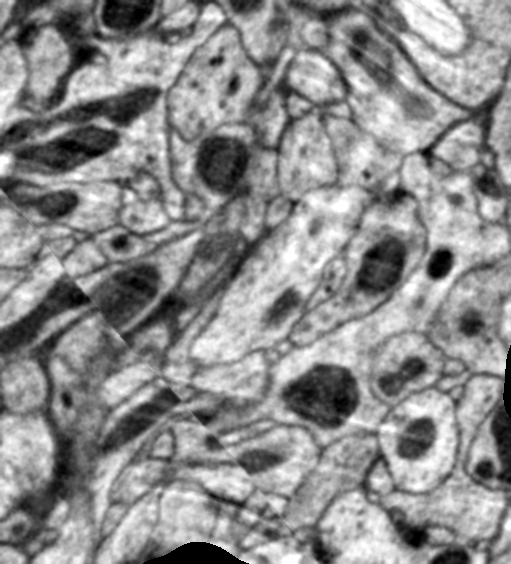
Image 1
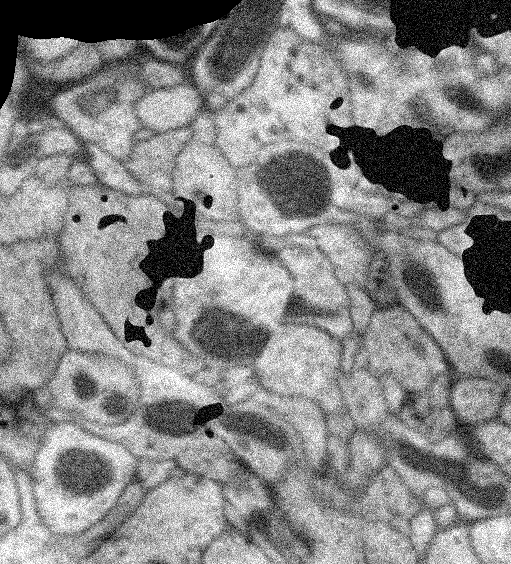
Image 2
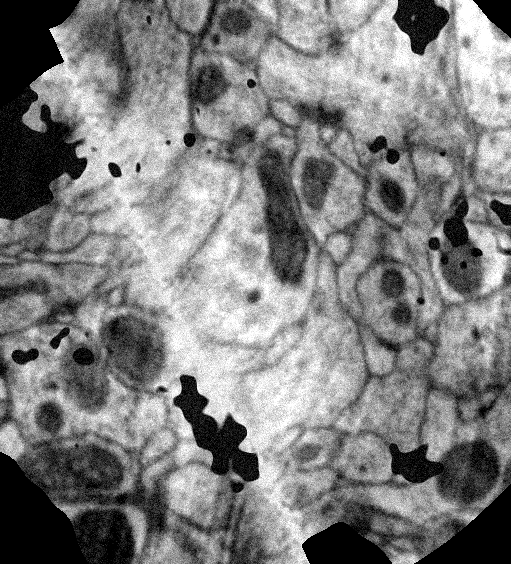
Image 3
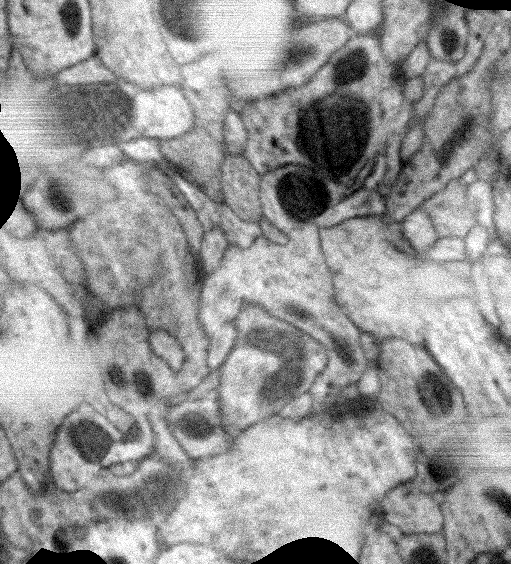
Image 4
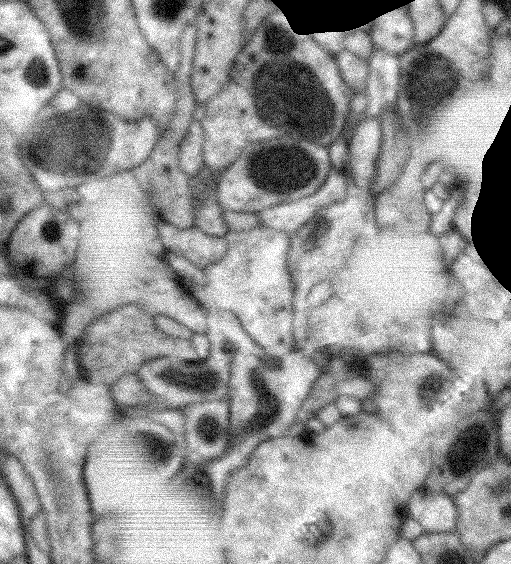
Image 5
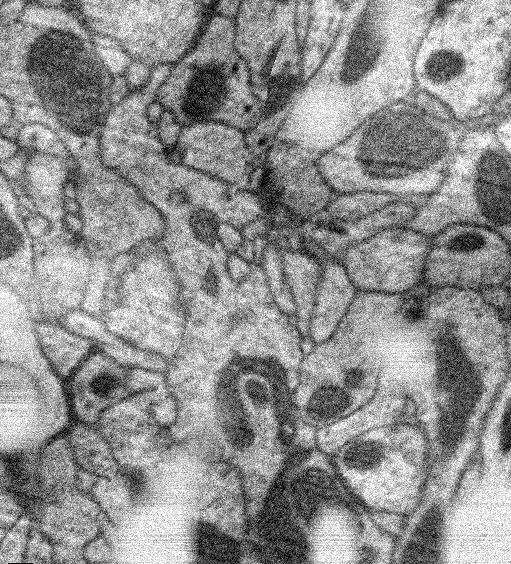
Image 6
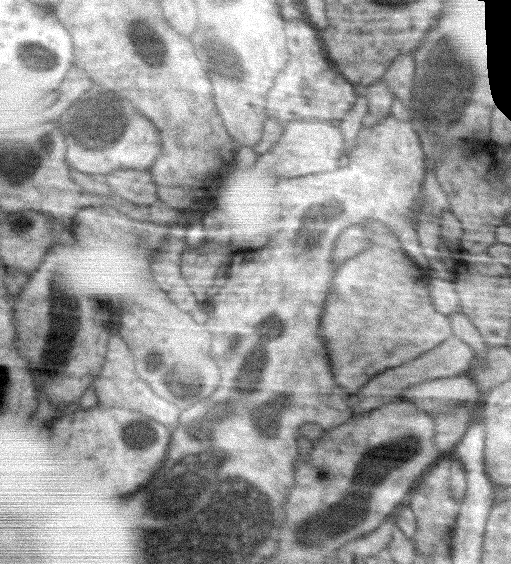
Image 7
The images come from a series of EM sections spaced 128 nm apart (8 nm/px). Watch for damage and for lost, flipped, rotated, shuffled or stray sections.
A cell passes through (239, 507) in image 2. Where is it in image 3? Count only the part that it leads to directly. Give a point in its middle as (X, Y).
(375, 236)

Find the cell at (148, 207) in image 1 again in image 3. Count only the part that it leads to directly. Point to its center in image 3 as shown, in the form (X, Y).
(94, 249)

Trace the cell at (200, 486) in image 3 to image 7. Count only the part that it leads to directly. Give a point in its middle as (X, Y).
(104, 136)

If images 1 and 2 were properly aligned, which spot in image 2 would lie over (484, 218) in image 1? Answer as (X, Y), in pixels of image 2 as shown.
(6, 201)

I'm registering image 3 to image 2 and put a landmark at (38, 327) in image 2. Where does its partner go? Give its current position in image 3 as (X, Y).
(410, 383)

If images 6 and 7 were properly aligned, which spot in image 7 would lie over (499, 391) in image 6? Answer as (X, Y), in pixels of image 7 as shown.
(9, 376)

